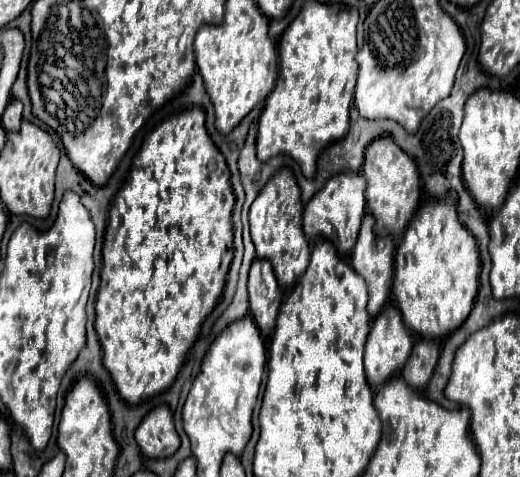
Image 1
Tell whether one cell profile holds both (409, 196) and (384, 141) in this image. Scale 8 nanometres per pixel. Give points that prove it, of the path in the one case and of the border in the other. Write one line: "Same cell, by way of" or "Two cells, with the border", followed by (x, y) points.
Same cell, by way of (408, 165)

